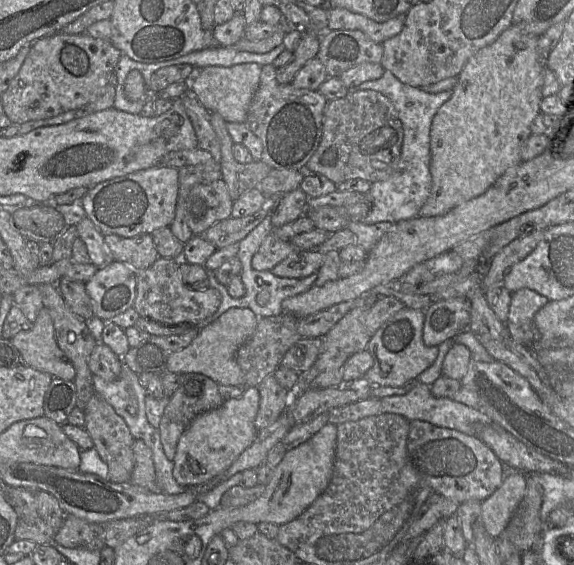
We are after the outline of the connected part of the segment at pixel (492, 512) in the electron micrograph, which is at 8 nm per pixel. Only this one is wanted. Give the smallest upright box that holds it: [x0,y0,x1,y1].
[482,467,533,538]

